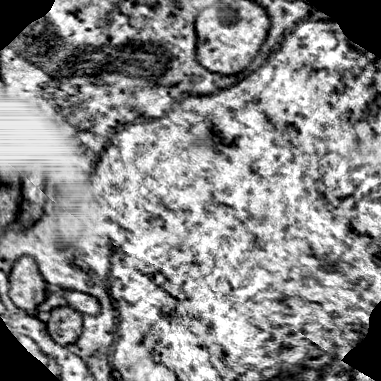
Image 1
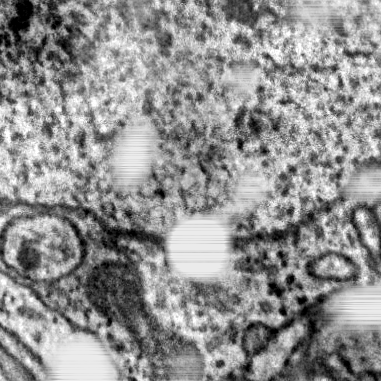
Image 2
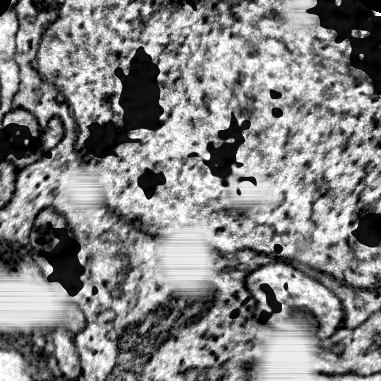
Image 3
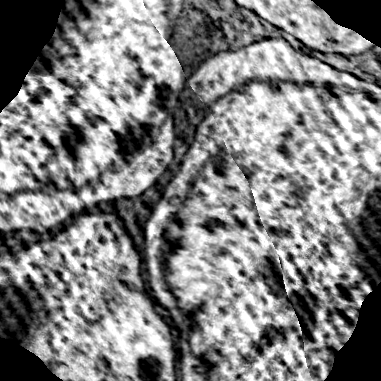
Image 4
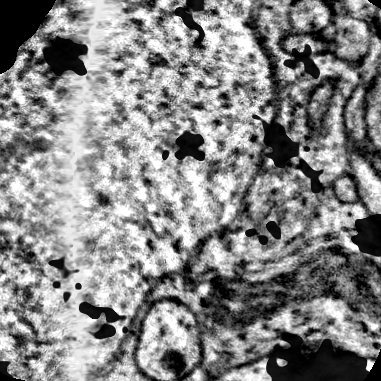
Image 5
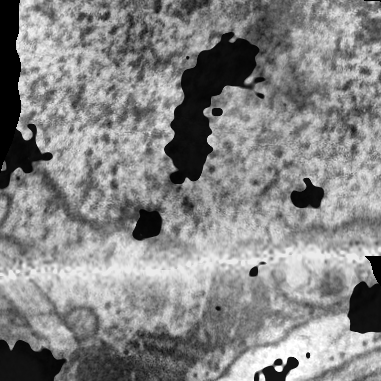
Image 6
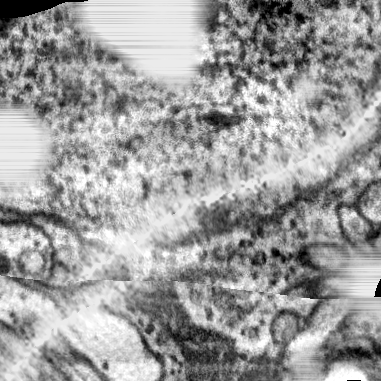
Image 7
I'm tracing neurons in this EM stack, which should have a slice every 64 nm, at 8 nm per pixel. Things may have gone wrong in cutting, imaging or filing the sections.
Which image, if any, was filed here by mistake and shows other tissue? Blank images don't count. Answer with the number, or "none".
4

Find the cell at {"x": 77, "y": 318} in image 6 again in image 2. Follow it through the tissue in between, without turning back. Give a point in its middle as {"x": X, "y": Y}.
{"x": 255, "y": 339}

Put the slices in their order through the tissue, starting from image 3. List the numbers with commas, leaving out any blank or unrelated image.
3, 1, 5, 2, 7, 6

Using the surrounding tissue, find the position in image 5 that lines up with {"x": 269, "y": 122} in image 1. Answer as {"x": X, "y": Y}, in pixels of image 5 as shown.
{"x": 115, "y": 258}

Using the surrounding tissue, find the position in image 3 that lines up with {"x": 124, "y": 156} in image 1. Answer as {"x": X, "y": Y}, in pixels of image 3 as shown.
{"x": 152, "y": 214}

